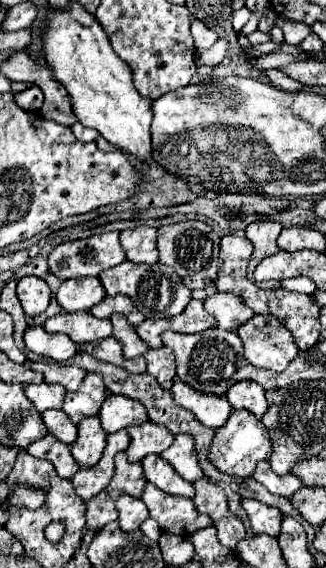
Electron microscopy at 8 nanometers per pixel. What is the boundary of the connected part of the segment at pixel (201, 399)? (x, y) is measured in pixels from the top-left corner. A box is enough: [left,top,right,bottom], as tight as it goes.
[171,376,233,430]

